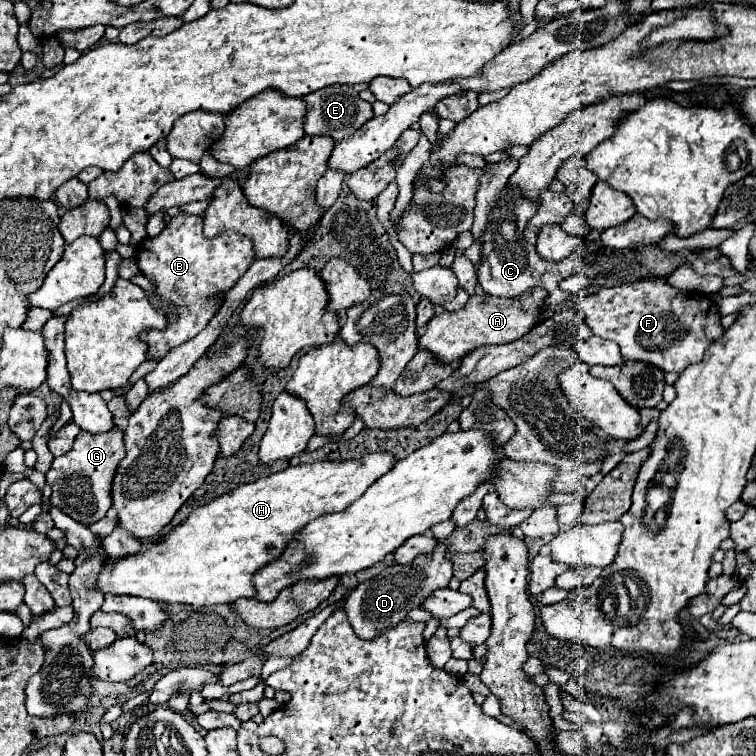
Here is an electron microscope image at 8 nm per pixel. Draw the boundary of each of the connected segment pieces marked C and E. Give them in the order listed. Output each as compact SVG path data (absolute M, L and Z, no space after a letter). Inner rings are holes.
M509 186L501 192L499 204L489 214L489 222L487 222L487 228L483 232L483 264L479 268L479 284L487 294L507 296L507 298L519 298L521 294L525 294L527 290L537 288L537 286L545 288L549 294L543 300L543 308L549 310L567 298L567 294L561 292L557 286L559 280L563 280L565 276L577 274L579 266L583 262L581 262L577 252L573 252L569 258L561 260L559 264L545 262L535 252L533 244L525 244L523 230L527 226L527 220L535 214L535 210L537 210L535 202L521 198L521 194L513 192Z
M333 84L331 88L321 88L319 92L311 92L305 96L307 116L305 116L305 134L307 136L331 136L335 142L351 136L357 128L361 128L367 120L373 118L371 104L361 100L353 88Z

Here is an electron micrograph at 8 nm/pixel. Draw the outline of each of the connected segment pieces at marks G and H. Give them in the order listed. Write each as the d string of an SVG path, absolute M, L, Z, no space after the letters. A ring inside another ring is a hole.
M119 426L111 428L111 432L101 432L99 436L91 436L91 432L79 432L73 448L63 456L53 458L51 468L47 470L47 484L53 490L49 506L61 508L67 516L81 524L91 524L105 518L107 510L111 508L111 482L119 460L125 456L123 434L125 430Z
M371 452L357 460L323 460L313 464L297 464L267 478L259 478L251 484L237 486L235 490L193 510L189 518L175 526L159 544L117 562L109 560L99 574L97 586L101 592L143 596L167 604L183 602L193 604L195 608L211 604L233 604L237 598L253 598L255 584L251 584L251 580L255 572L265 568L271 560L277 560L287 550L293 534L299 534L311 520L317 520L319 516L345 510L375 480L387 474L395 462L397 458L391 452Z

